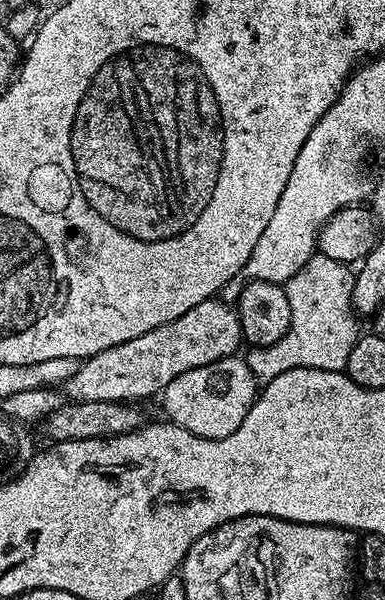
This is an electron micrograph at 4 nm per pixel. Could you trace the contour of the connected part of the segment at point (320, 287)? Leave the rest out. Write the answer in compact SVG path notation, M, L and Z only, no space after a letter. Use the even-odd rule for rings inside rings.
M317 253L309 259L307 265L305 265L303 269L301 269L299 273L295 275L295 277L291 277L288 280L288 282L285 284L285 288L288 293L288 301L291 304L291 325L289 326L287 333L284 337L282 337L282 339L275 341L275 345L271 345L270 347L253 347L252 350L250 350L250 355L246 354L244 356L244 361L251 369L251 373L257 379L258 384L264 385L271 383L275 377L279 377L280 375L288 375L291 369L323 369L324 371L345 371L347 361L351 357L351 349L355 349L358 339L360 339L363 334L363 328L357 324L357 322L359 322L359 316L353 308L354 277L354 270L348 264L335 261L334 258Z

